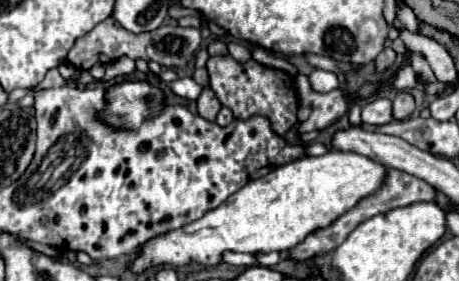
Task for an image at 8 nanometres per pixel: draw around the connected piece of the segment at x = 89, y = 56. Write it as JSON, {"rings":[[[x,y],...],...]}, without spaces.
{"rings":[[[106,18],[104,22],[94,26],[86,36],[76,40],[74,48],[68,54],[68,62],[72,66],[76,66],[78,70],[90,70],[94,66],[94,62],[112,62],[112,60],[118,60],[120,56],[128,56],[132,60],[142,58],[146,62],[158,62],[160,66],[184,68],[196,56],[196,52],[200,50],[200,44],[202,44],[202,36],[200,36],[198,28],[160,26],[160,28],[156,28],[156,32],[134,34],[134,32],[120,28],[120,24],[116,24],[116,20]]]}

